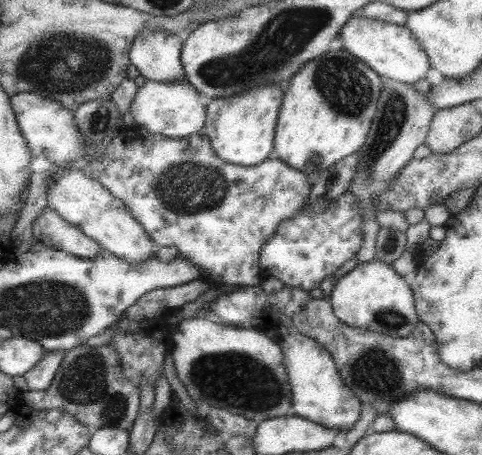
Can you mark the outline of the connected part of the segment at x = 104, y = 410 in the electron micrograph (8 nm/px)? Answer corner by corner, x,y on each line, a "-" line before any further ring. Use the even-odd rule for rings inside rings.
83,344
65,354
66,358
50,386
42,391
29,390
21,394
21,399
30,408
38,410
65,410
88,427
89,435
103,428
129,431
140,410
140,389
122,373
118,352
113,346
90,347

